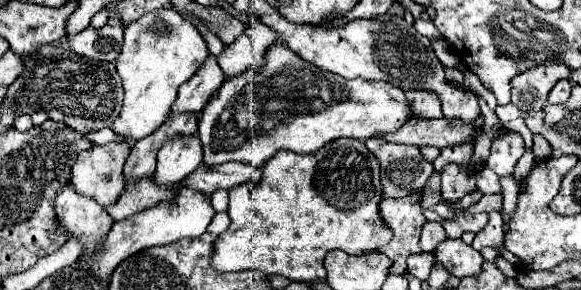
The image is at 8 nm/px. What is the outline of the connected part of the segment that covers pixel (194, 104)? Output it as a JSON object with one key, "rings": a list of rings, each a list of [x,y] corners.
{"rings":[[[209,55],[207,61],[203,61],[199,71],[195,73],[195,77],[191,77],[191,81],[181,85],[179,97],[171,111],[173,113],[179,113],[179,111],[197,111],[199,113],[207,105],[207,101],[215,95],[215,91],[221,87],[223,81],[225,81],[225,77],[217,65],[217,59],[213,55]]]}

